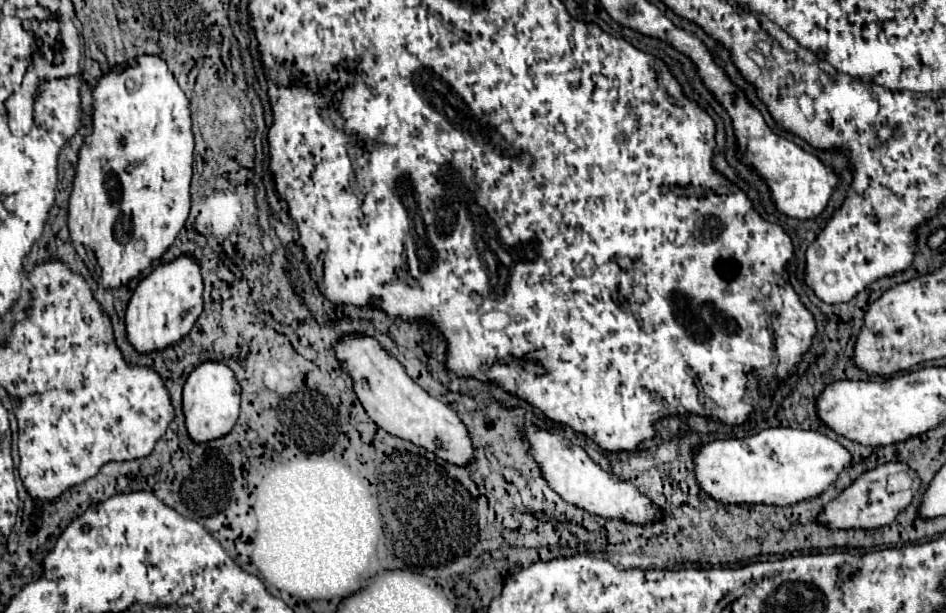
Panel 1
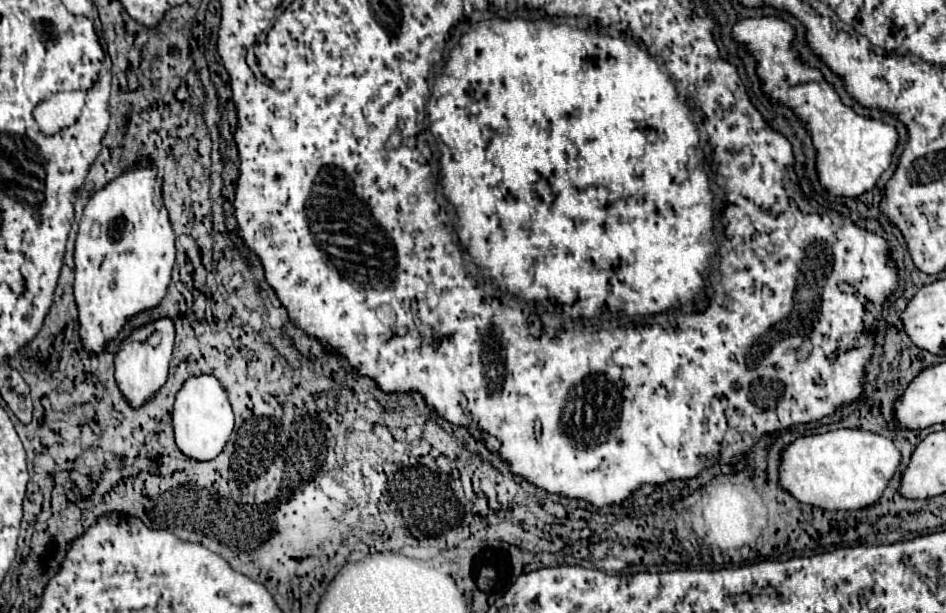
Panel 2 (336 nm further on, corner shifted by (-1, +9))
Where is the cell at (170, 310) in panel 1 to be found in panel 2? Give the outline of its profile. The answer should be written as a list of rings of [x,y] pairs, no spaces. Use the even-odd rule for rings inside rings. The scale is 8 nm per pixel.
[[[158,319],[156,323],[150,323],[134,331],[126,341],[122,341],[120,351],[116,353],[114,359],[116,383],[132,409],[146,405],[154,397],[154,393],[158,393],[158,389],[162,389],[162,385],[166,383],[172,347],[174,347],[174,323],[170,319]]]

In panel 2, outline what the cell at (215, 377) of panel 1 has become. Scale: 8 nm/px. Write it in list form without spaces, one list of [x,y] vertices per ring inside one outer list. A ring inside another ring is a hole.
[[[212,375],[190,377],[184,383],[184,387],[176,395],[172,421],[174,421],[174,437],[178,449],[194,461],[210,461],[218,457],[218,453],[222,453],[234,429],[234,413],[228,395],[218,383],[218,379]]]

